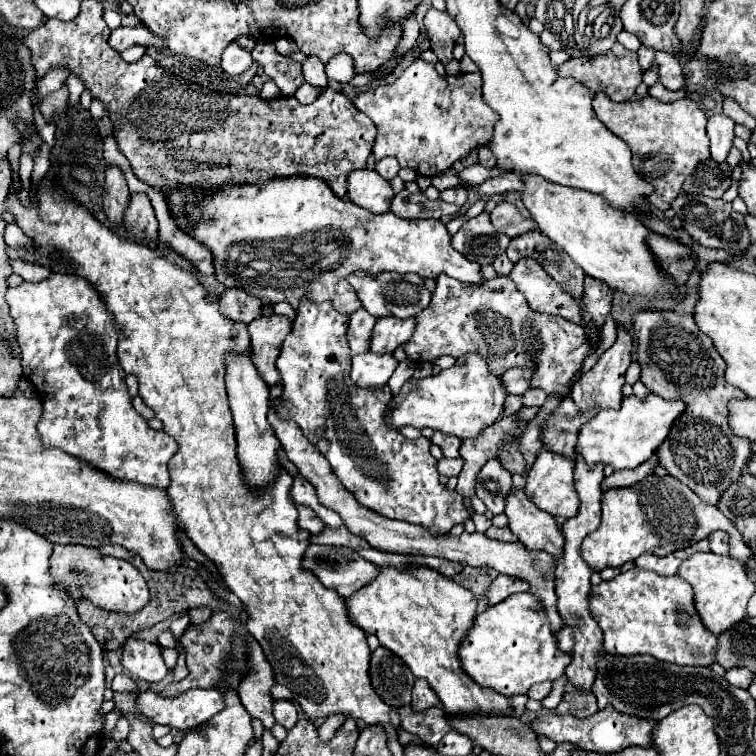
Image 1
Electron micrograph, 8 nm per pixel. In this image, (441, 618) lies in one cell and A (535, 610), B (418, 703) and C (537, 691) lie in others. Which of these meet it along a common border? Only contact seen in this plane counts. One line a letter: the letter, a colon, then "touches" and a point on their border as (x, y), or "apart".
A: touches (468, 673)
B: touches (431, 688)
C: apart

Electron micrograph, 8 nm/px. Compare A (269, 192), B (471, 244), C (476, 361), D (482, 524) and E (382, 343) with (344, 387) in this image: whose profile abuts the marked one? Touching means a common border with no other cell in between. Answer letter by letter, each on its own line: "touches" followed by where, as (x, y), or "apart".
A: touches (321, 303)
B: apart
C: touches (386, 415)
D: touches (466, 508)
E: apart

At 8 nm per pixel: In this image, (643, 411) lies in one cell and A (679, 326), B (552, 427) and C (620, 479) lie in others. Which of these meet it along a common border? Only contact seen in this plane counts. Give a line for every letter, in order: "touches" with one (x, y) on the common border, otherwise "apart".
A: touches (675, 419)
B: touches (577, 432)
C: touches (635, 467)

